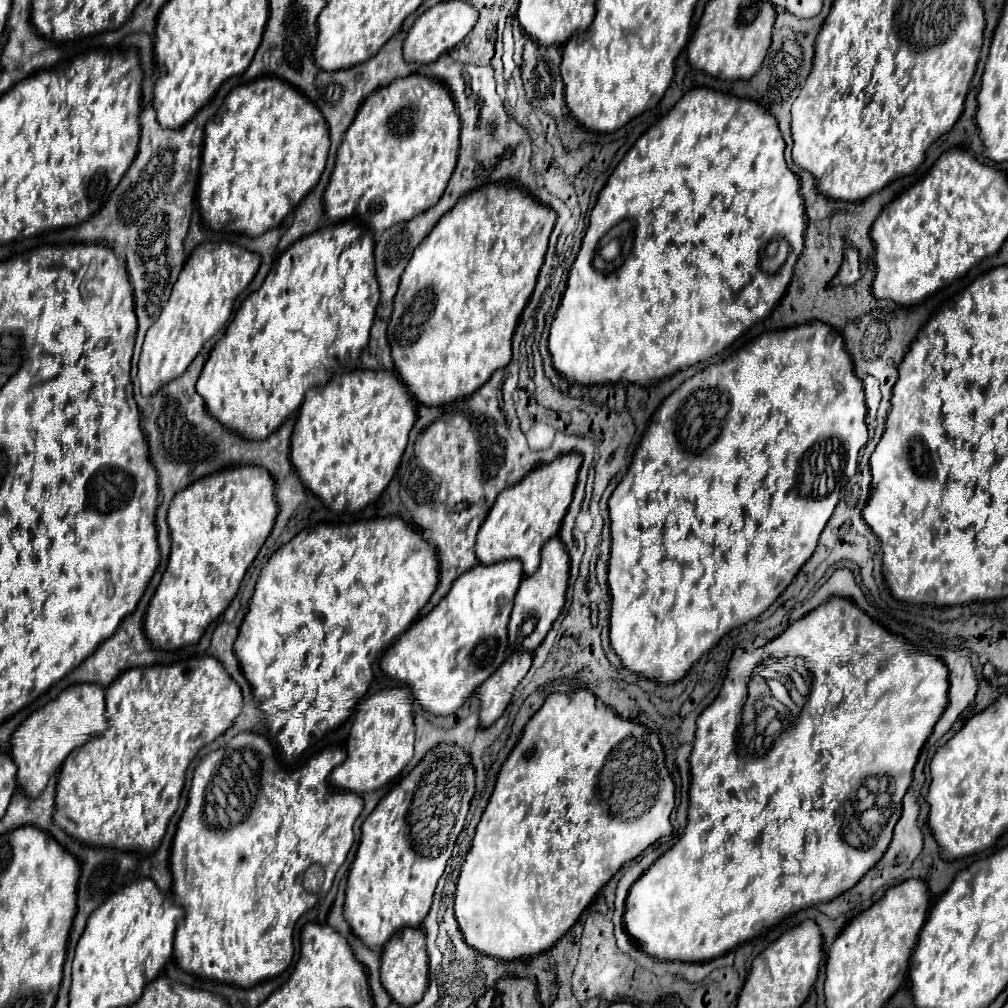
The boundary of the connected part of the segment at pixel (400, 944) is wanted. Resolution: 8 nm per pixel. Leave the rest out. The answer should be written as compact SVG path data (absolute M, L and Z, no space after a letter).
M399 929L385 945L381 955L381 983L387 993L393 997L395 1003L403 1007L411 1007L423 999L427 989L427 975L429 975L429 957L425 949L427 937L421 929Z

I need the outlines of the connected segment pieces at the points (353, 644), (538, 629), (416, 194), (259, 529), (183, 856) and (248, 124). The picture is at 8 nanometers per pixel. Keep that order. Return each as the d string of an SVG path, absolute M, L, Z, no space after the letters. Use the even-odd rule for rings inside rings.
M391 515L391 517L376 517L369 520L357 521L351 524L328 524L322 523L315 527L307 527L303 529L299 535L295 535L289 543L285 543L279 551L273 553L273 557L267 561L267 565L263 567L257 585L255 585L255 593L249 601L249 611L243 619L241 631L239 631L239 641L235 643L235 655L241 663L241 669L247 677L247 681L253 687L253 697L257 707L265 713L267 723L269 723L269 731L275 739L275 743L279 745L283 757L287 761L297 759L307 747L309 741L323 737L327 731L337 729L339 725L343 725L349 715L353 713L355 705L363 699L363 695L367 693L371 679L373 679L373 663L375 659L401 635L407 631L407 627L415 621L415 617L419 615L419 611L423 609L423 605L431 599L431 595L435 593L439 583L439 559L437 559L437 551L423 539L421 531L407 525L401 517Z
M553 537L541 549L541 565L537 573L533 573L531 577L525 577L515 595L515 607L509 621L509 643L515 651L525 649L531 653L541 645L551 625L563 611L567 581L569 581L569 555L561 539Z
M407 75L373 91L355 121L345 131L337 151L335 169L325 189L325 213L329 221L359 219L371 229L387 229L409 221L411 217L433 207L443 195L447 181L455 169L459 153L459 113L445 83L425 75Z
M257 465L227 467L195 481L175 495L167 515L167 523L171 529L171 557L163 579L149 603L143 625L147 639L151 641L151 645L155 645L155 649L173 651L197 643L203 631L225 613L231 599L239 591L245 571L249 569L273 529L279 513L277 509L279 505L275 499L275 479L265 467Z
M239 733L235 735L225 747L209 753L205 759L201 759L195 767L195 773L193 773L193 785L191 785L191 791L189 791L189 803L187 803L187 809L177 825L177 833L175 833L175 839L173 839L173 847L171 847L171 873L173 873L173 895L175 895L175 901L179 905L185 907L185 919L179 923L179 929L175 933L175 959L179 963L179 967L187 973L193 973L197 977L205 977L205 979L217 979L217 981L223 981L223 983L229 983L229 985L235 985L235 987L253 987L261 981L267 981L267 979L273 979L277 975L281 975L293 961L293 929L295 929L295 923L297 919L307 913L317 901L319 897L327 895L333 879L335 879L335 873L337 869L343 865L355 837L353 837L353 825L357 821L357 817L361 815L363 811L363 799L355 793L343 793L339 789L333 789L327 781L329 773L341 765L343 761L347 759L347 751L341 749L341 747L335 747L335 749L327 749L315 757L311 757L307 763L303 763L301 767L297 769L283 769L277 761L275 761L275 753L273 753L273 747L271 743L261 737L261 735L255 735L255 733ZM313 863L321 863L323 869L325 869L325 883L319 891L319 895L309 895L303 891L303 885L301 885L301 877L305 873L305 869Z
M271 75L235 87L227 95L227 101L219 107L217 115L205 125L201 175L197 187L203 223L215 231L229 229L249 237L259 237L277 227L317 185L325 169L329 145L329 127L321 111L283 79Z

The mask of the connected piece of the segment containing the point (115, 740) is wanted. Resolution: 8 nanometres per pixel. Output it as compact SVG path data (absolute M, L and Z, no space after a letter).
M203 655L183 663L127 669L107 687L105 703L107 731L71 751L59 771L55 823L67 835L93 847L113 847L121 851L145 847L145 851L151 853L163 839L167 823L177 811L189 763L201 747L213 743L239 717L243 705L241 689L231 681L217 657Z

